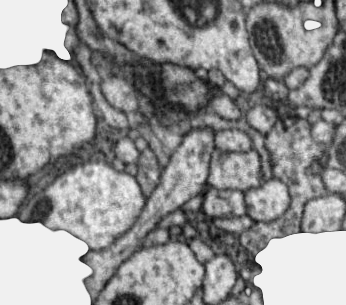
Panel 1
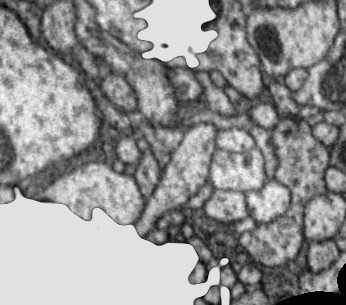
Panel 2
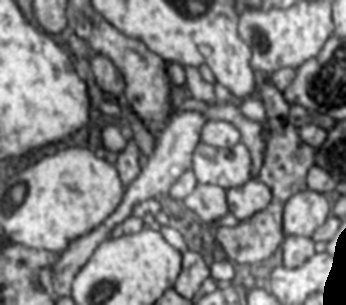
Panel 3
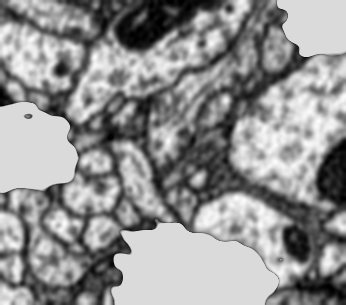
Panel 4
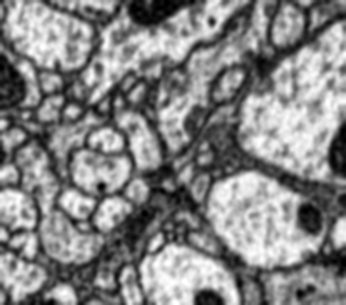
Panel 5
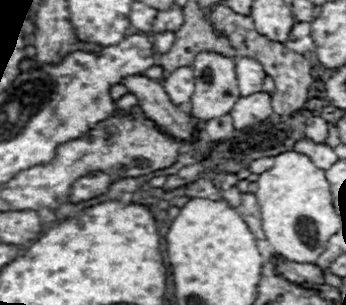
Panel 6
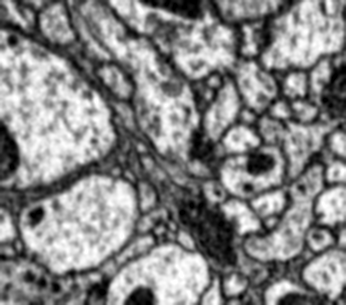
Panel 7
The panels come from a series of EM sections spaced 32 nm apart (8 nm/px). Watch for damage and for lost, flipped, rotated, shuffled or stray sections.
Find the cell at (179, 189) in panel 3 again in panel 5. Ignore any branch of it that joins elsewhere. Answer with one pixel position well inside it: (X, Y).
(137, 191)

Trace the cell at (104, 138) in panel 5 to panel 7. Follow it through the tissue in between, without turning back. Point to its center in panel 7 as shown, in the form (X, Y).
(241, 139)

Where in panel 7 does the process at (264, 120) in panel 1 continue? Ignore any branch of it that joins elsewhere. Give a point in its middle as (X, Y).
(280, 110)

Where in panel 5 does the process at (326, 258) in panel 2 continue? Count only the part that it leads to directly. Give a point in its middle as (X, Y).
(26, 243)

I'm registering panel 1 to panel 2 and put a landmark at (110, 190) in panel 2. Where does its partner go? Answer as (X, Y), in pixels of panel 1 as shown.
(110, 190)

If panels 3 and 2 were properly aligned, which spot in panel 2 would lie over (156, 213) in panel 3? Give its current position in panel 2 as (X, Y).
(178, 224)

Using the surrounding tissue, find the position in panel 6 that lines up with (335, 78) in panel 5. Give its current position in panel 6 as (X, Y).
(54, 287)

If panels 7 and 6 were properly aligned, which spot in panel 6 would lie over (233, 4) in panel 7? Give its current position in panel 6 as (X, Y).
(49, 52)

